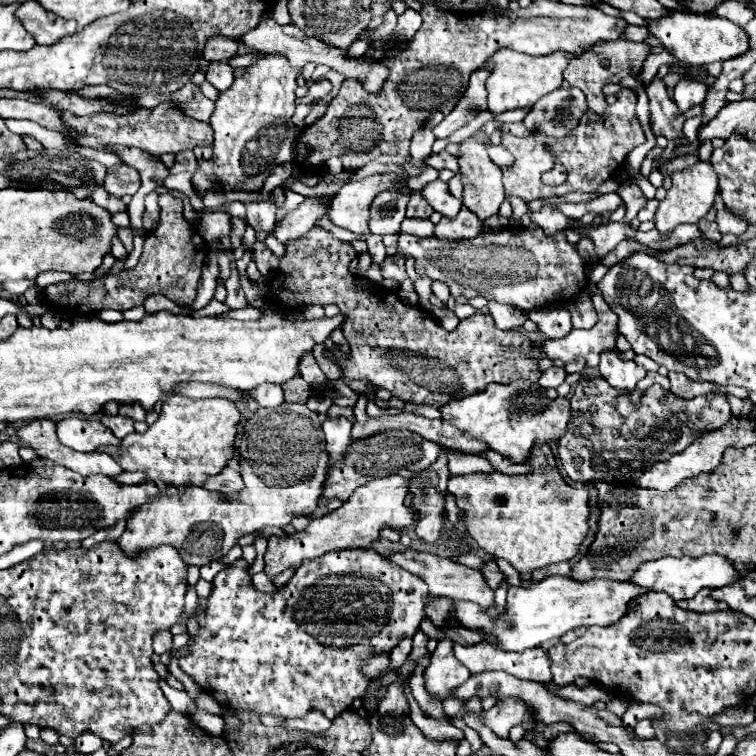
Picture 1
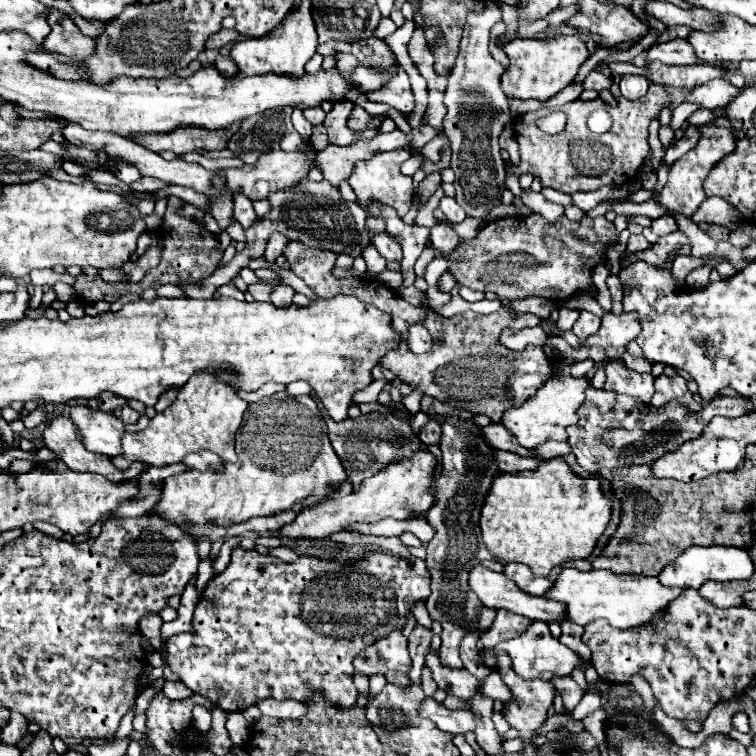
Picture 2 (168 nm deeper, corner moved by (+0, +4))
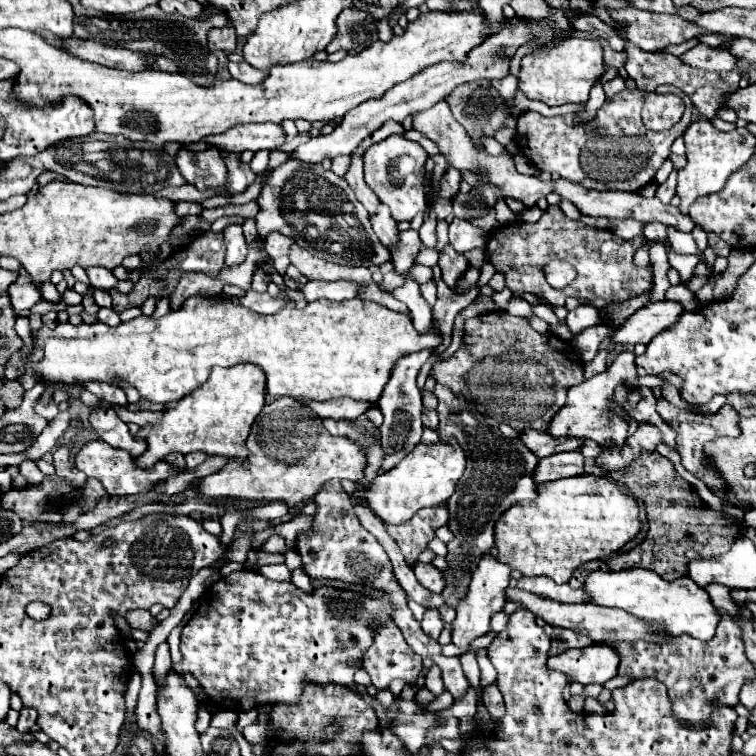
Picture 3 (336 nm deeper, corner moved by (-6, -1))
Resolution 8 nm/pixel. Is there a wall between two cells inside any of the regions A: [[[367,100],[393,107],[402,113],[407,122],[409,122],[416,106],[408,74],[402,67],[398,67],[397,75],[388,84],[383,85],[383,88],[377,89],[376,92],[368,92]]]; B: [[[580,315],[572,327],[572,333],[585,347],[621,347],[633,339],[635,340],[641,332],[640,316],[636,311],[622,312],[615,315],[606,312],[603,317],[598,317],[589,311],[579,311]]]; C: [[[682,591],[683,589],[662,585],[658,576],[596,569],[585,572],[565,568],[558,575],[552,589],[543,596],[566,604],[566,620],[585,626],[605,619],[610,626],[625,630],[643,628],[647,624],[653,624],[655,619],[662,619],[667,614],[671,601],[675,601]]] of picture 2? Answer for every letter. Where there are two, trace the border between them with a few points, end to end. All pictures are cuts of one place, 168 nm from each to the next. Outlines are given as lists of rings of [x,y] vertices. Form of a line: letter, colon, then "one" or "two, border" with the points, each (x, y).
A: one
B: two, border (601, 317), (595, 333), (582, 342)
C: one

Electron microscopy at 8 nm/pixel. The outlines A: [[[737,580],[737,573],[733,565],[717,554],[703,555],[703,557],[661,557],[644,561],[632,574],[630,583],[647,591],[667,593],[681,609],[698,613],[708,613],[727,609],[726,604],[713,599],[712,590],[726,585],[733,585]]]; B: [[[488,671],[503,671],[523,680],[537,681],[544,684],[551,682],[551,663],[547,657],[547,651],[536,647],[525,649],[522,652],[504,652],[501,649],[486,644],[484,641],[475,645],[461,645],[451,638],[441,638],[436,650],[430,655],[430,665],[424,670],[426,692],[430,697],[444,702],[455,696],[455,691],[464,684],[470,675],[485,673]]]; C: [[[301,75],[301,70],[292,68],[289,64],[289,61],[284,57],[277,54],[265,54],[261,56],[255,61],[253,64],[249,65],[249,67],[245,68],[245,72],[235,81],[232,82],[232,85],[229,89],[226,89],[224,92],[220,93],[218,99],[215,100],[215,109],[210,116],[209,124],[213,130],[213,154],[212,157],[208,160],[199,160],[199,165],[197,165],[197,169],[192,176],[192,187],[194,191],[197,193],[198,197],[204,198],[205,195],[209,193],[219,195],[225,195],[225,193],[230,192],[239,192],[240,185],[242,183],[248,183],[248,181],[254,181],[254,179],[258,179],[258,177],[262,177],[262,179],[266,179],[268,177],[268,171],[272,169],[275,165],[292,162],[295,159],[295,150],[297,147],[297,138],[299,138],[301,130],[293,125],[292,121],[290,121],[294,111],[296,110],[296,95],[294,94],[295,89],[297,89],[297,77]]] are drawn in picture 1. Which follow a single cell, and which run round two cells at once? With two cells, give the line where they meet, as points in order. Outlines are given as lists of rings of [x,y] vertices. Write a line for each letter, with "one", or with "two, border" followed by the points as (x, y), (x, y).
A: two, border (711, 590), (704, 587), (690, 598), (681, 598), (677, 602)
B: two, border (454, 641), (452, 643), (453, 654), (471, 674)
C: one

